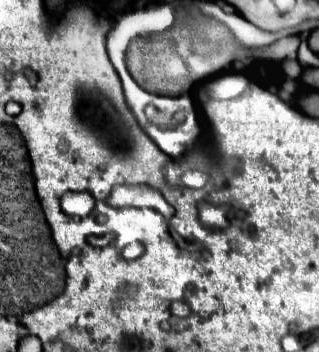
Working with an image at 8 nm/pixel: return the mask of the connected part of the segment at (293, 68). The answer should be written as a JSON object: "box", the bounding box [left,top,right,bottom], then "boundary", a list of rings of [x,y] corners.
{"box":[281,60,303,80],"boundary":[[[283,60],[283,62],[281,62],[281,68],[283,68],[283,72],[285,72],[289,78],[293,78],[293,80],[297,80],[297,78],[301,76],[301,72],[303,72],[303,66],[301,66],[297,60]]]}

